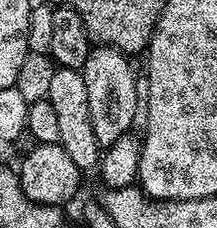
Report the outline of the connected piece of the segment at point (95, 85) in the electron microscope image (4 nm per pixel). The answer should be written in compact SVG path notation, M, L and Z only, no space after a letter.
M96 44L90 55L85 59L81 70L85 79L85 87L89 90L89 115L93 119L93 135L97 135L97 143L101 147L106 147L117 143L117 139L121 139L121 135L131 133L136 124L134 112L137 104L137 74L131 70L128 54L117 51L108 45Z

